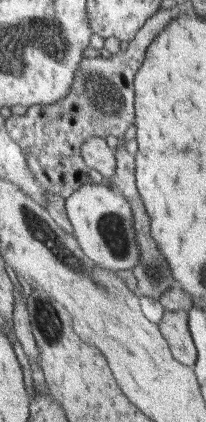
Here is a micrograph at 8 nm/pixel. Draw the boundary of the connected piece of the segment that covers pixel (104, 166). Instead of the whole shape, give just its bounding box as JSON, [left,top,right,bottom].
[82,135,116,181]

